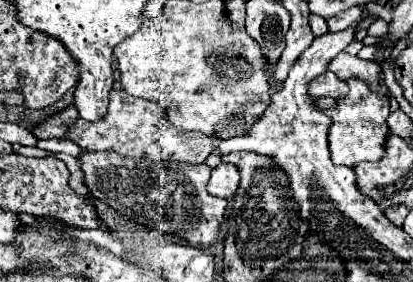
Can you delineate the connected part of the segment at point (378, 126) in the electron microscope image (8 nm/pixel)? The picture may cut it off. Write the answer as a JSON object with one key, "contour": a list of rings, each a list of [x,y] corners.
{"contour":[[[383,74],[379,78],[381,88],[371,90],[365,80],[349,78],[345,82],[349,86],[349,92],[343,98],[335,100],[335,108],[323,110],[331,118],[329,128],[329,150],[335,164],[353,166],[357,162],[371,162],[379,160],[383,156],[383,140],[389,132],[387,116],[389,116],[389,90],[383,86]]]}

